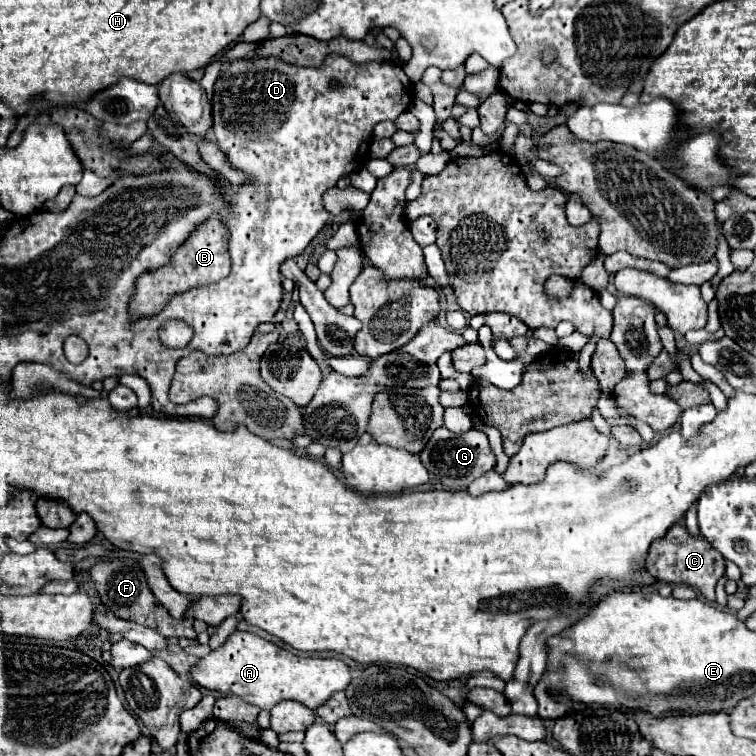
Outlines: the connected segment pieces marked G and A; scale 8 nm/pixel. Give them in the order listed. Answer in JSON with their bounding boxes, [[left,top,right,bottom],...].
[[419,427,495,491],[191,631,351,711]]

